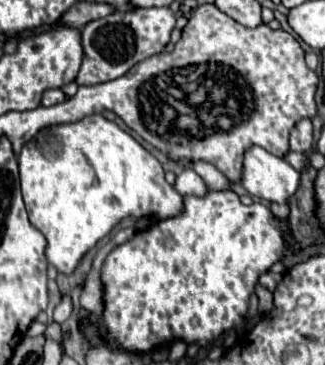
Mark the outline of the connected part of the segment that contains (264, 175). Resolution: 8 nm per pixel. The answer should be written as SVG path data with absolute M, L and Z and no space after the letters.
M251 147L243 161L243 187L251 197L271 203L289 203L297 193L301 173L295 171L285 159L271 155L261 147Z

